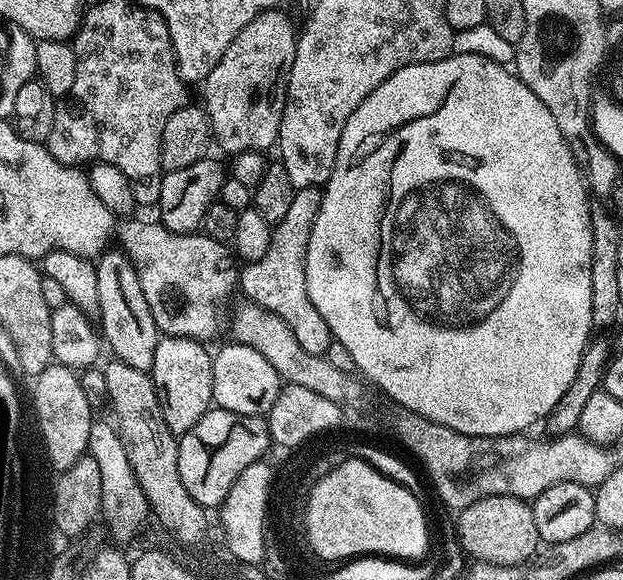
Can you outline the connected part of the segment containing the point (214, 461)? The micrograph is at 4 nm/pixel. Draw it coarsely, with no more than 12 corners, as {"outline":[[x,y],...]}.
{"outline":[[210,407],[178,437],[177,470],[204,510],[266,457],[267,421]]}

